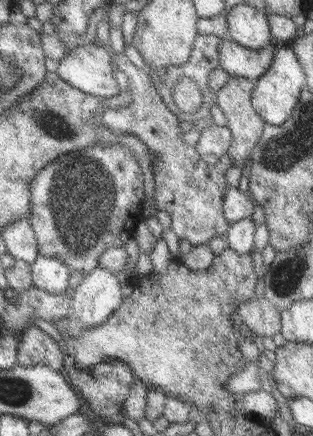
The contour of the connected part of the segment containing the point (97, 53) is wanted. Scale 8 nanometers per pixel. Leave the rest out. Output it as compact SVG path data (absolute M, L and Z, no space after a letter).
M96 43L77 47L59 61L55 73L70 86L85 93L105 99L113 97L121 89L115 79L109 53L109 48Z

